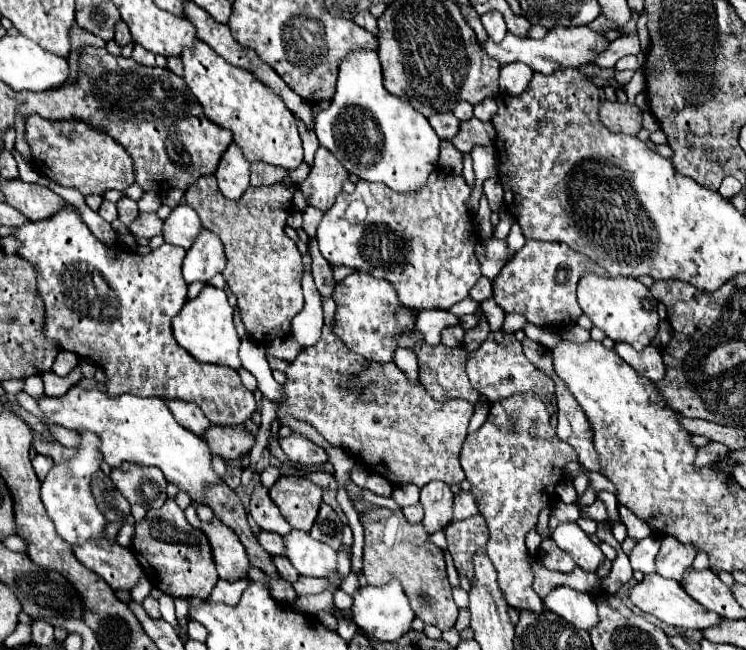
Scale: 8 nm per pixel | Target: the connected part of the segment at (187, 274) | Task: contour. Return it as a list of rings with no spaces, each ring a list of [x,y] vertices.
[[[204,230],[200,232],[192,248],[186,252],[184,268],[182,268],[184,280],[186,284],[192,284],[192,282],[206,284],[218,272],[224,270],[224,264],[226,264],[226,256],[224,256],[220,238],[214,232]]]

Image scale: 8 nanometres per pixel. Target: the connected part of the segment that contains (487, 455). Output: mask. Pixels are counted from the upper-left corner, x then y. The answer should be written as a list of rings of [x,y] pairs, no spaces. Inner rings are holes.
[[[526,392],[526,394],[512,394],[506,400],[492,402],[488,420],[474,434],[466,438],[460,452],[460,462],[466,472],[466,480],[472,484],[470,494],[474,494],[478,510],[486,518],[486,524],[490,528],[490,540],[486,544],[486,550],[498,570],[498,582],[502,584],[506,602],[516,610],[526,608],[532,612],[542,612],[544,610],[542,600],[532,588],[534,572],[524,538],[532,528],[536,528],[540,510],[554,506],[556,486],[564,478],[564,468],[568,462],[578,462],[578,454],[574,452],[574,448],[570,448],[570,444],[558,440],[556,428],[552,428],[550,424],[550,414],[544,400],[540,396],[534,396],[534,392]]]

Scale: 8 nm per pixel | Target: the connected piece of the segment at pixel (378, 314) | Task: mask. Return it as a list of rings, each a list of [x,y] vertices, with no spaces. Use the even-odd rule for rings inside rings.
[[[352,272],[346,276],[342,282],[336,284],[334,294],[336,302],[336,322],[334,322],[334,332],[342,338],[342,342],[356,354],[376,360],[376,362],[388,362],[394,358],[396,342],[394,336],[400,334],[394,312],[398,306],[396,290],[390,282],[386,280],[376,280],[370,274],[364,272]]]

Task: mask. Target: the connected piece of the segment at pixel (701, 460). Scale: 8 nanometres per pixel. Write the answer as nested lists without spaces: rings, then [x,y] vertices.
[[[710,442],[710,444],[702,446],[702,448],[698,448],[694,466],[696,468],[702,468],[702,466],[708,466],[710,462],[720,462],[720,456],[728,456],[728,452],[730,452],[730,448],[726,444]]]

